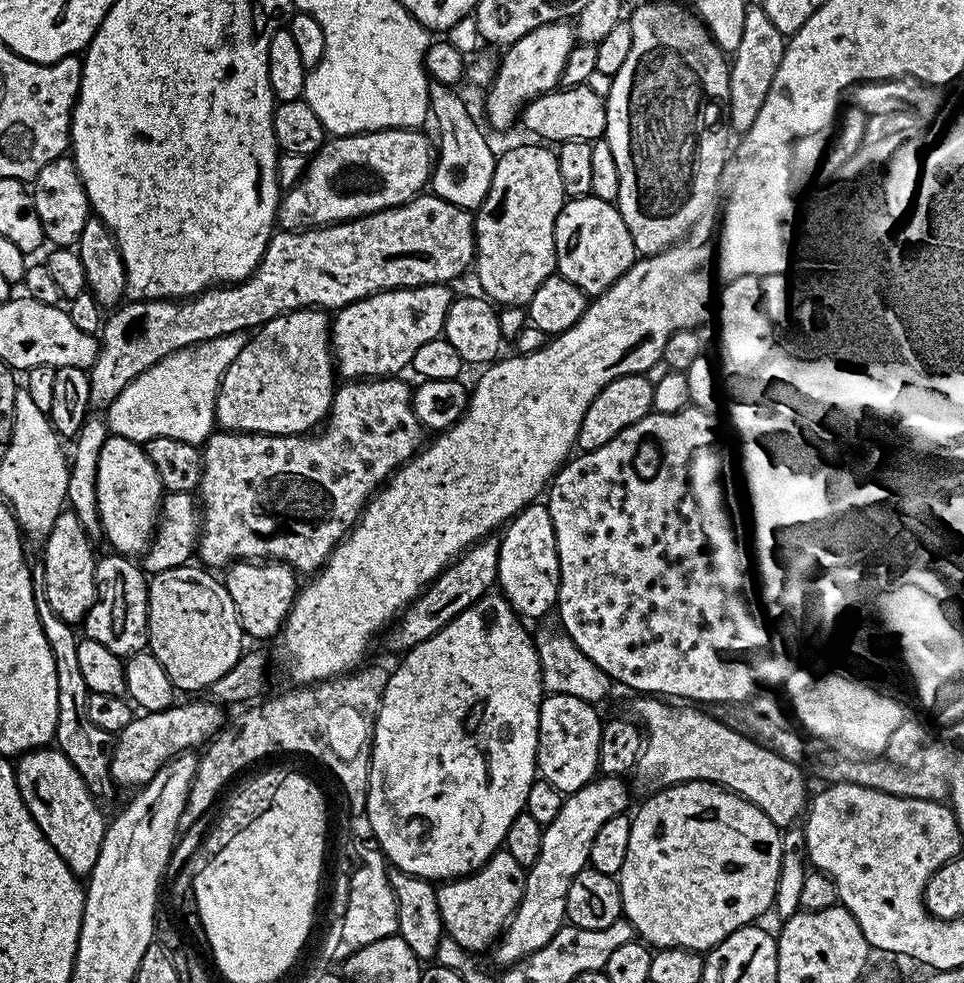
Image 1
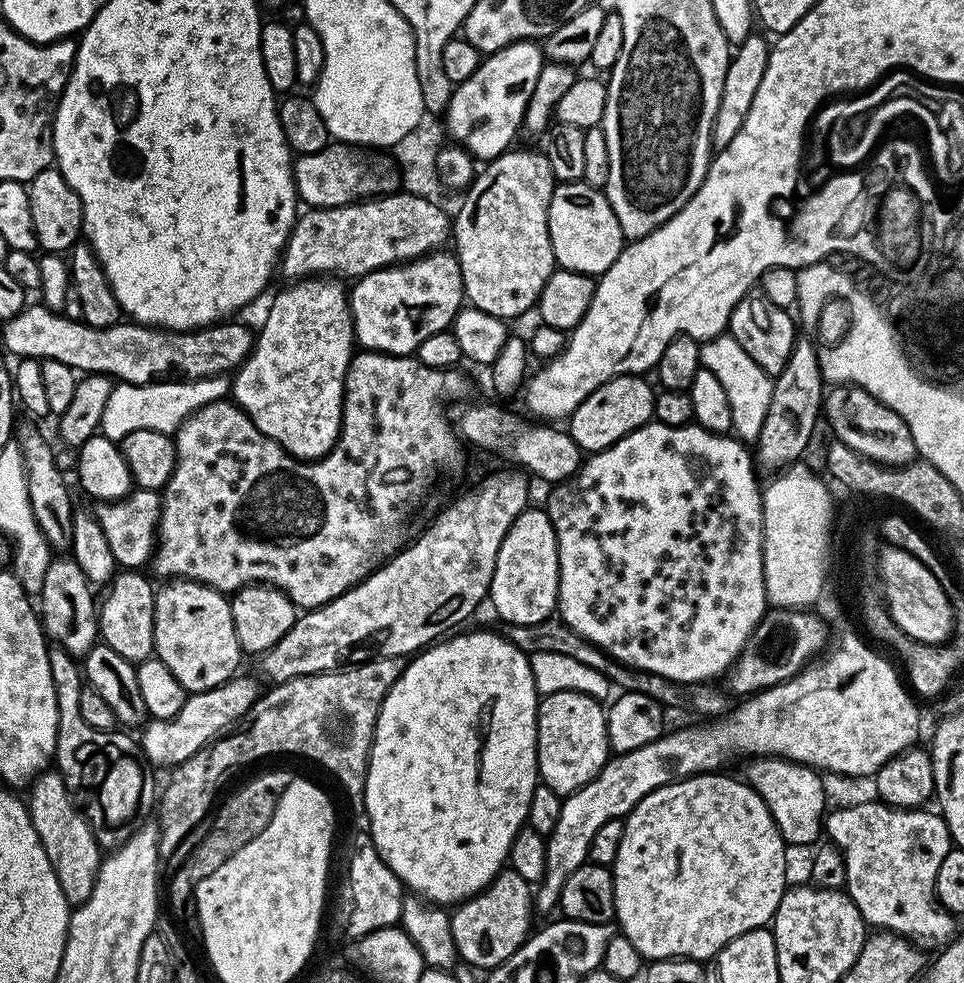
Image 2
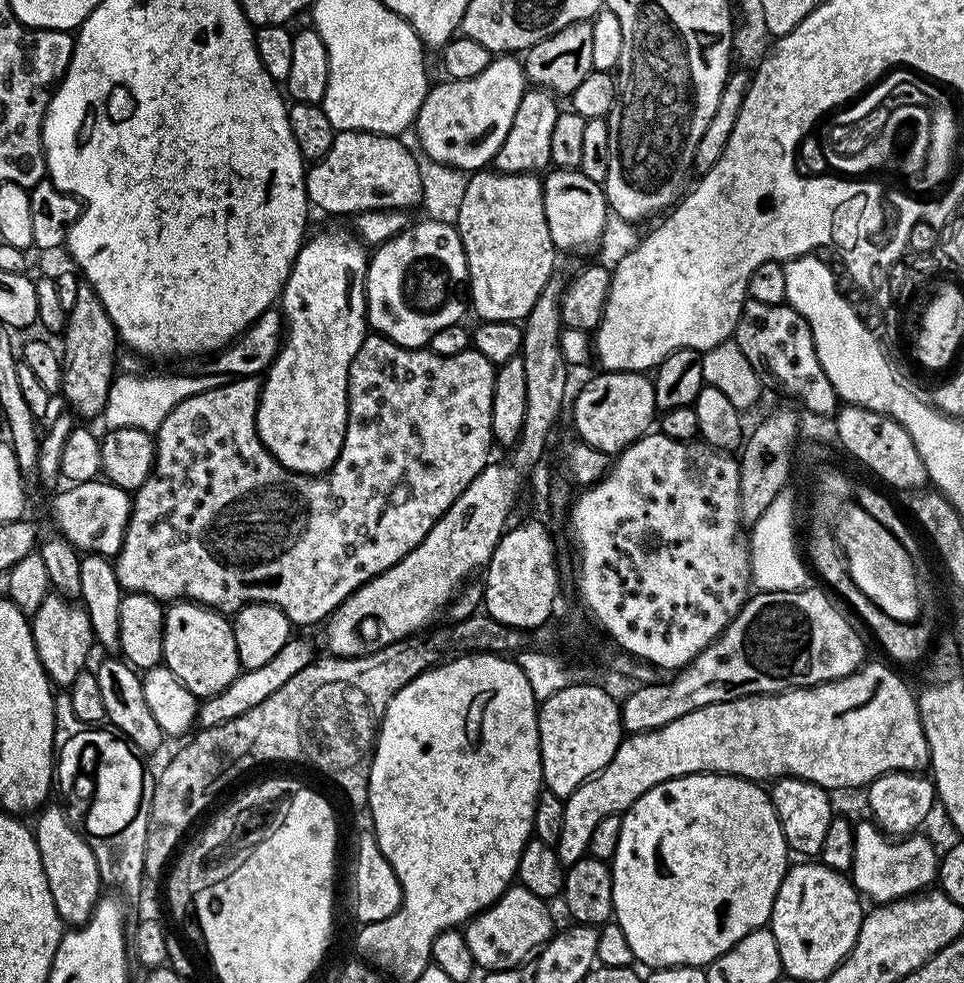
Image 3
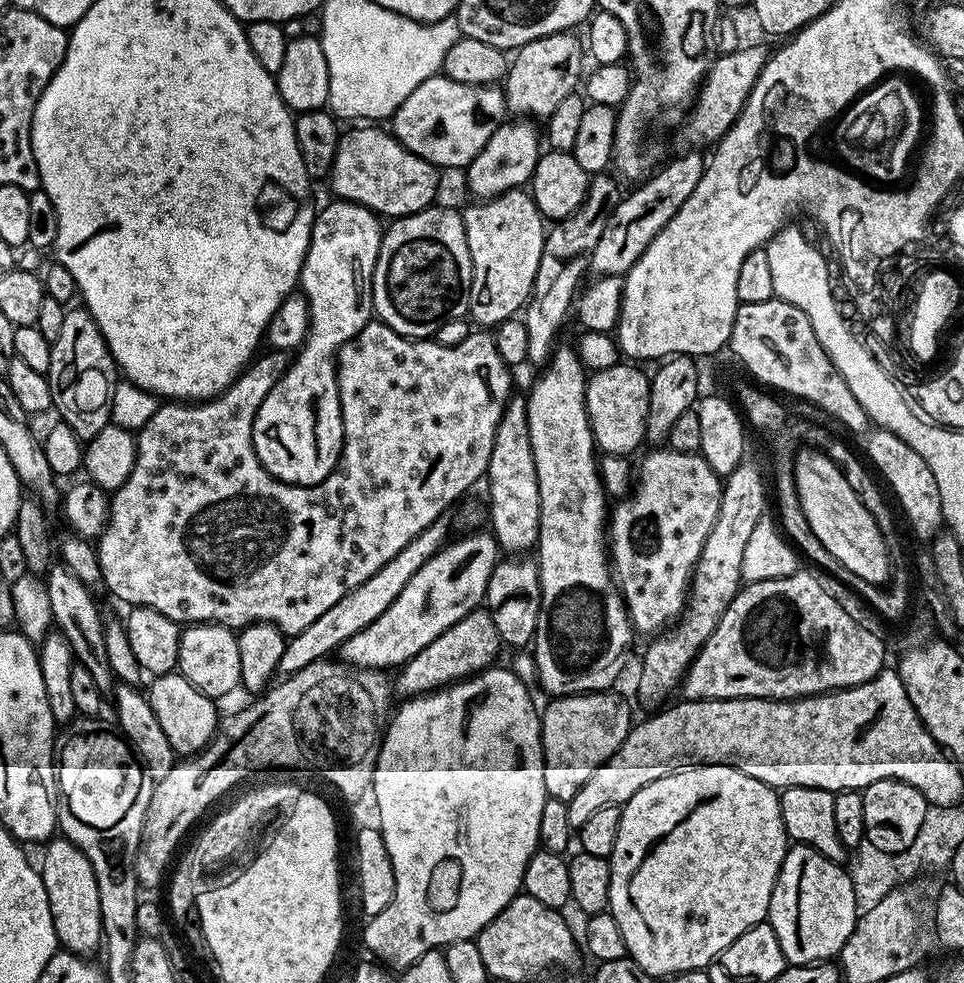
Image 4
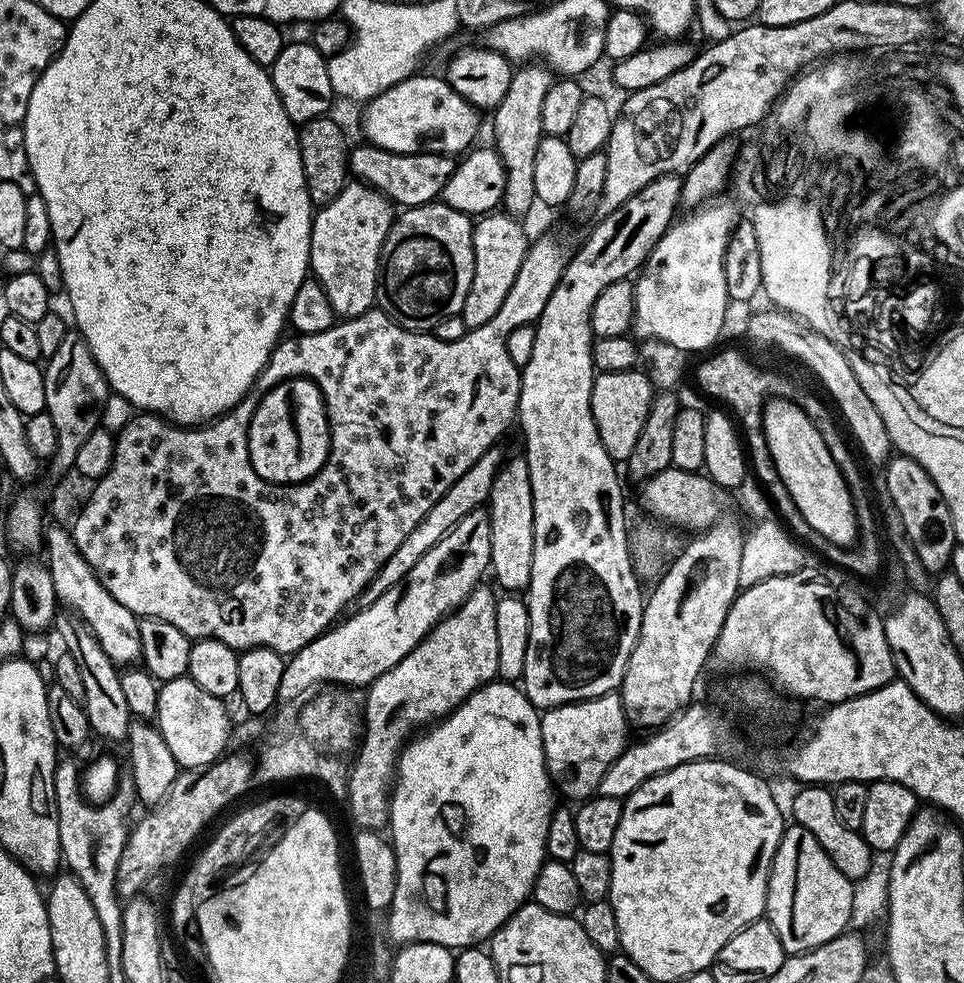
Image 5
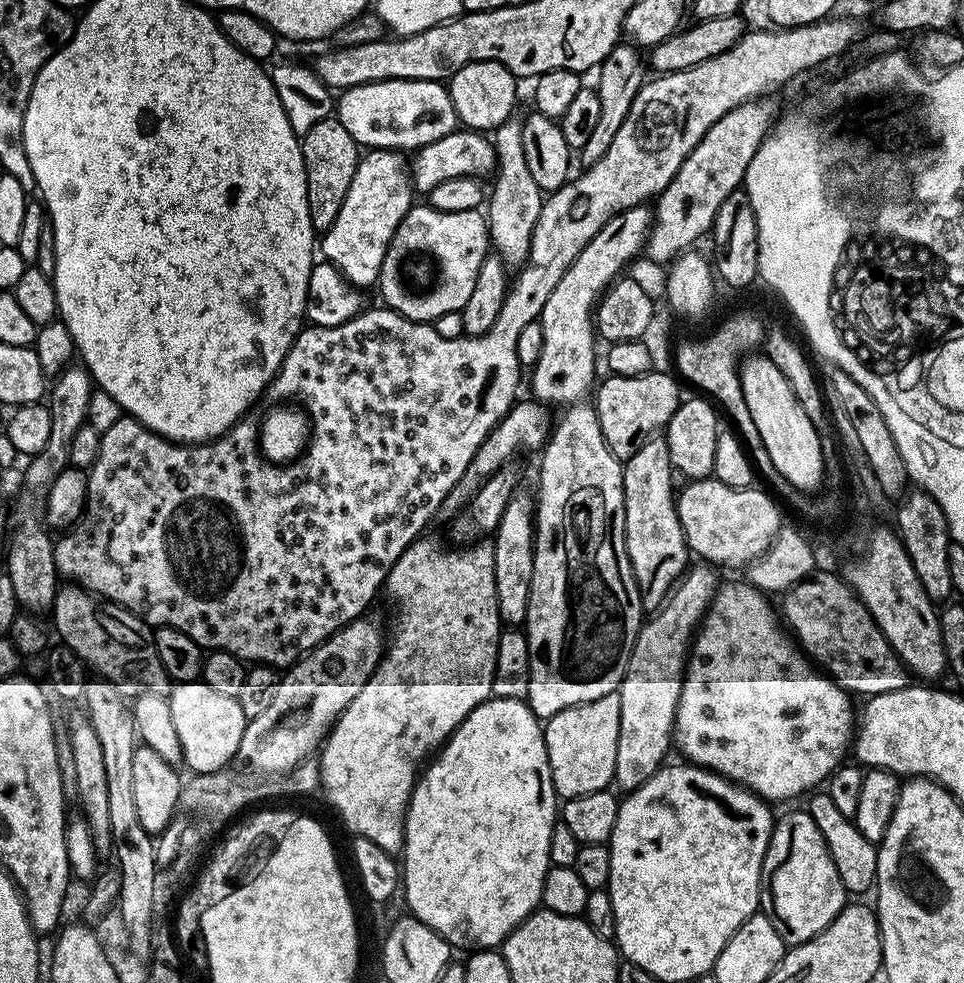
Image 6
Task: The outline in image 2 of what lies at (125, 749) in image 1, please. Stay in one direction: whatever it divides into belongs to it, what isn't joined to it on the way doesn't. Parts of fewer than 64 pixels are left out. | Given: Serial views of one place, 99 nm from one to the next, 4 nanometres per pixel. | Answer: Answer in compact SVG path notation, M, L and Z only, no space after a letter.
M237 674L225 684L185 695L182 710L178 710L174 718L149 719L143 725L144 733L138 736L138 743L140 749L144 751L145 761L157 769L160 767L171 770L177 764L186 762L186 758L194 758L198 750L202 750L225 730L231 729L232 725L239 722L246 714L246 710L250 710L253 702L259 700L262 695L261 681L255 675L253 676Z

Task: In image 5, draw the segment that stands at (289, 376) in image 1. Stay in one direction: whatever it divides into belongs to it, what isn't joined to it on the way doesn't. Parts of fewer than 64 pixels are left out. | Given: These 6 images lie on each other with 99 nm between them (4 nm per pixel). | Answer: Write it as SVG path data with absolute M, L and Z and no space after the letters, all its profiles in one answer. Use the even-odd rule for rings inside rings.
M359 182L345 184L334 202L323 205L313 215L308 255L310 272L326 290L337 317L361 316L377 303L380 251L393 219L392 201L370 185ZM287 380L264 395L248 427L248 449L254 470L271 484L300 484L322 470L330 450L330 426L313 380Z

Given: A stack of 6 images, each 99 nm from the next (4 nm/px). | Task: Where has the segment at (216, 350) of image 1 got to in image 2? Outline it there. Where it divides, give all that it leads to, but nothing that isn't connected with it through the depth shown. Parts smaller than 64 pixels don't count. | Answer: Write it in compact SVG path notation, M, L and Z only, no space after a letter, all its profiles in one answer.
M227 375L205 380L157 382L146 386L120 382L113 387L110 398L106 398L106 410L102 410L100 432L106 438L117 442L126 438L126 434L134 434L134 430L158 430L172 434L187 416L210 402L225 399L229 392L230 380Z

